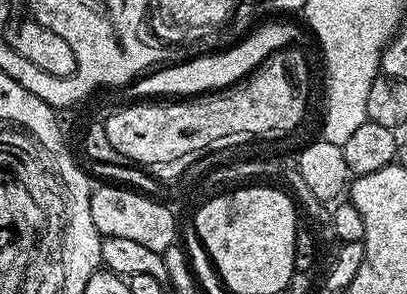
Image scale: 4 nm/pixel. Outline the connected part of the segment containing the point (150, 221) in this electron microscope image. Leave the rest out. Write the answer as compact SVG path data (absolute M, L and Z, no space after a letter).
M112 184L93 187L90 198L90 218L100 231L101 237L131 238L134 242L146 246L146 250L154 250L161 254L173 247L176 240L176 216L167 203L143 196L140 192L131 192L128 188L115 188Z

